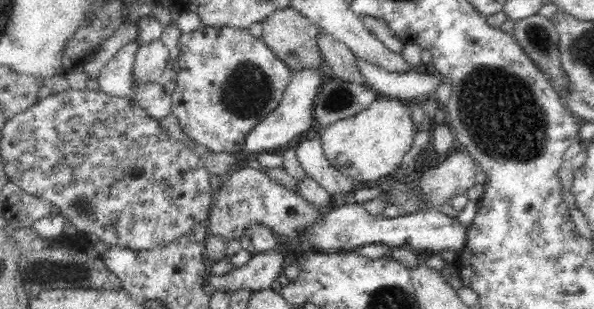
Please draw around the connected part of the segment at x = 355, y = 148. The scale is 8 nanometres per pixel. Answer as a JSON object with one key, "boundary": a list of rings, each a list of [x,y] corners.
{"boundary":[[[379,96],[368,108],[358,114],[340,119],[319,133],[324,154],[332,166],[350,181],[374,182],[394,175],[402,157],[413,143],[414,123],[411,107],[404,100]]]}

